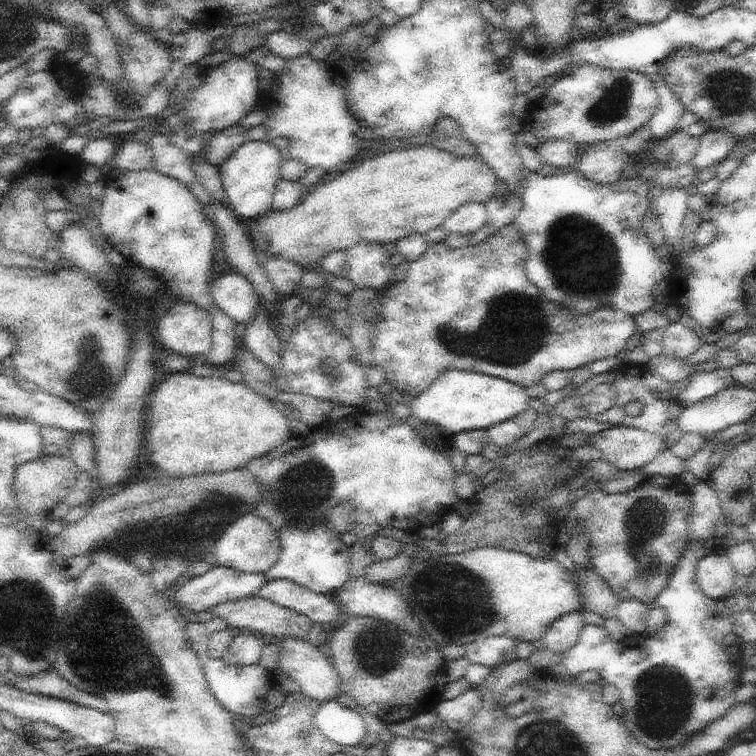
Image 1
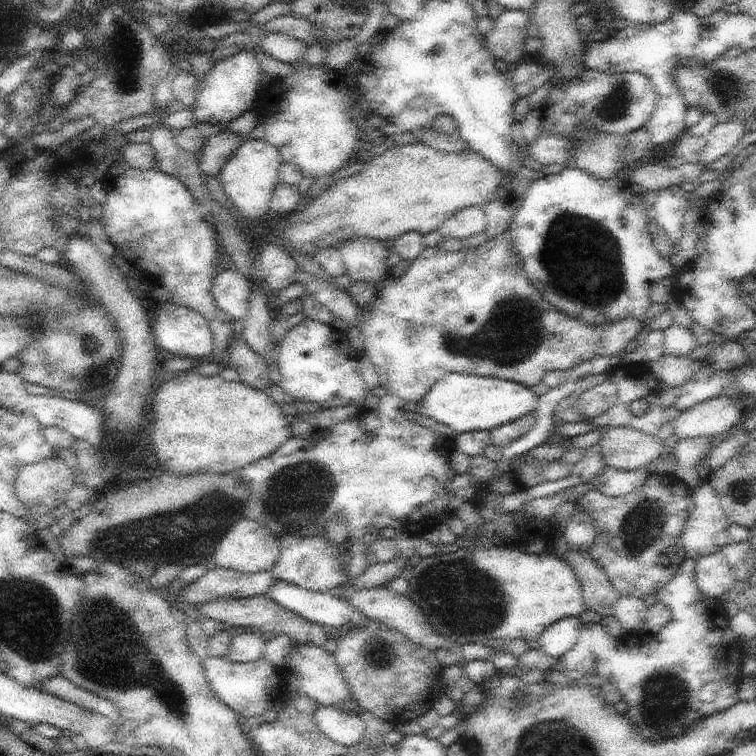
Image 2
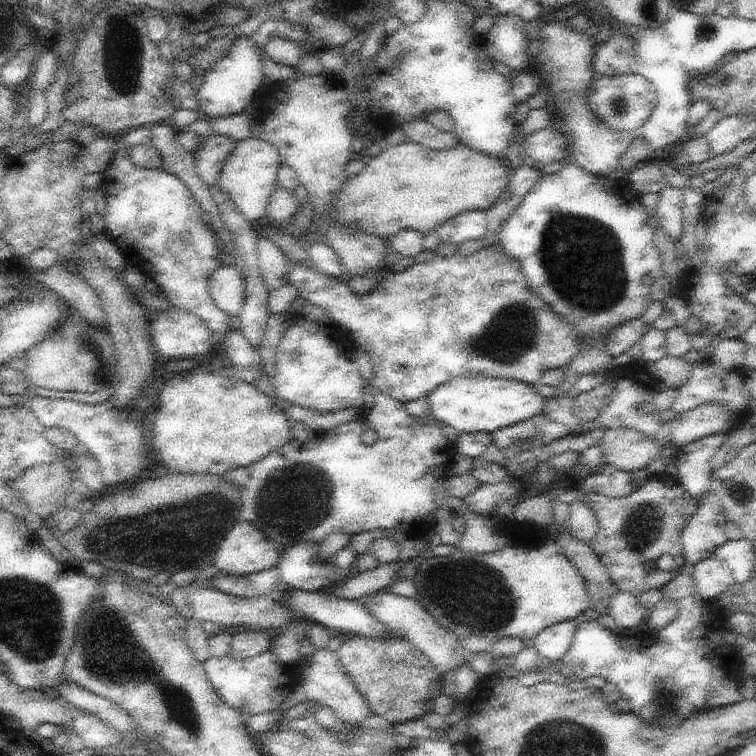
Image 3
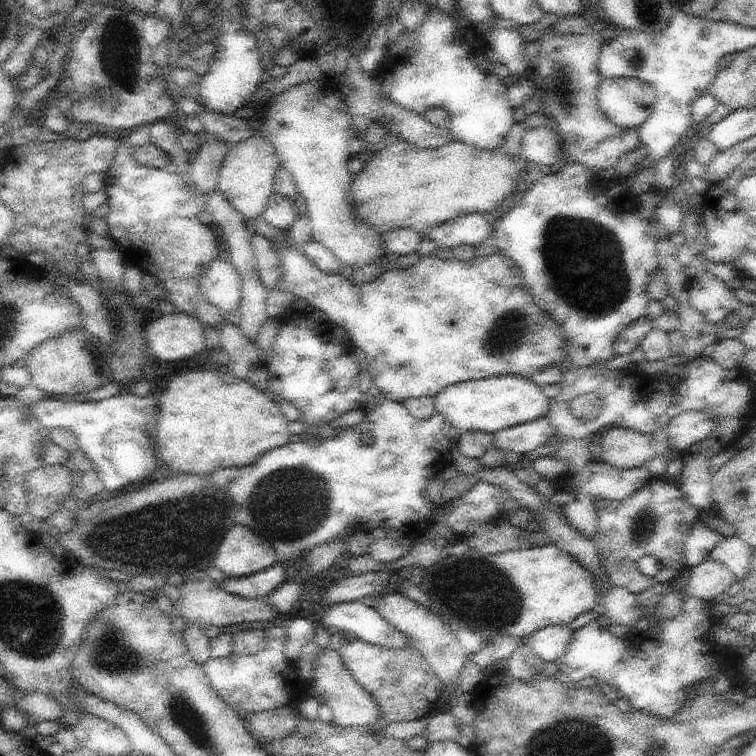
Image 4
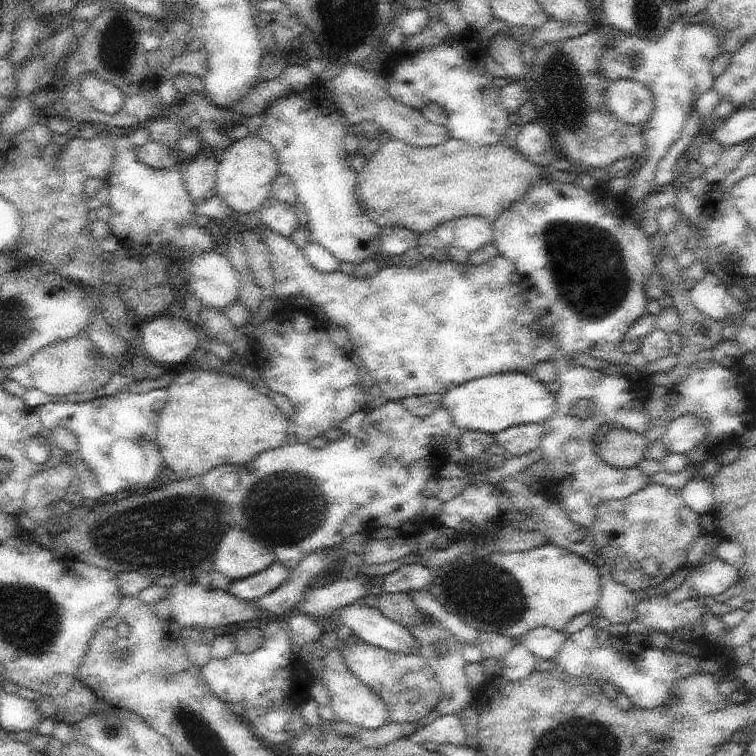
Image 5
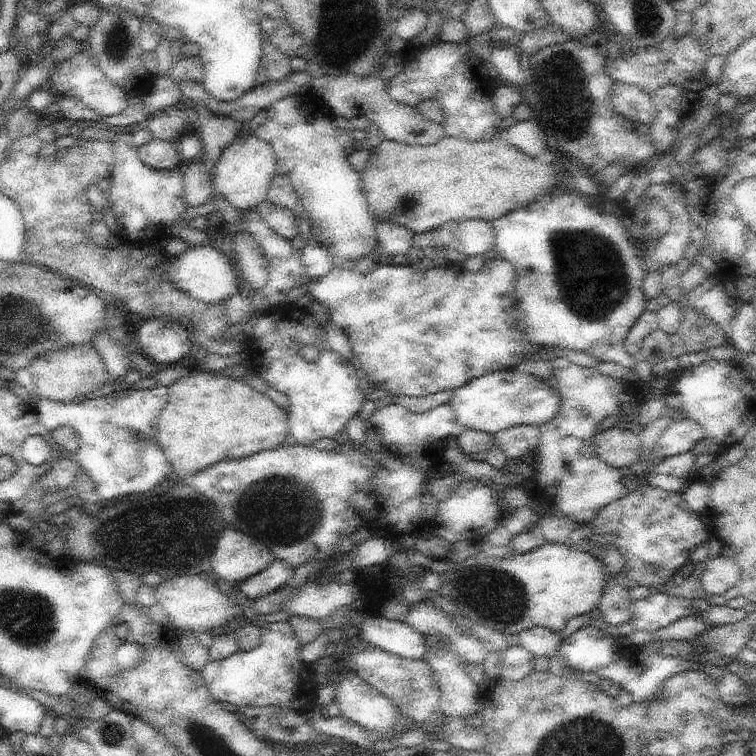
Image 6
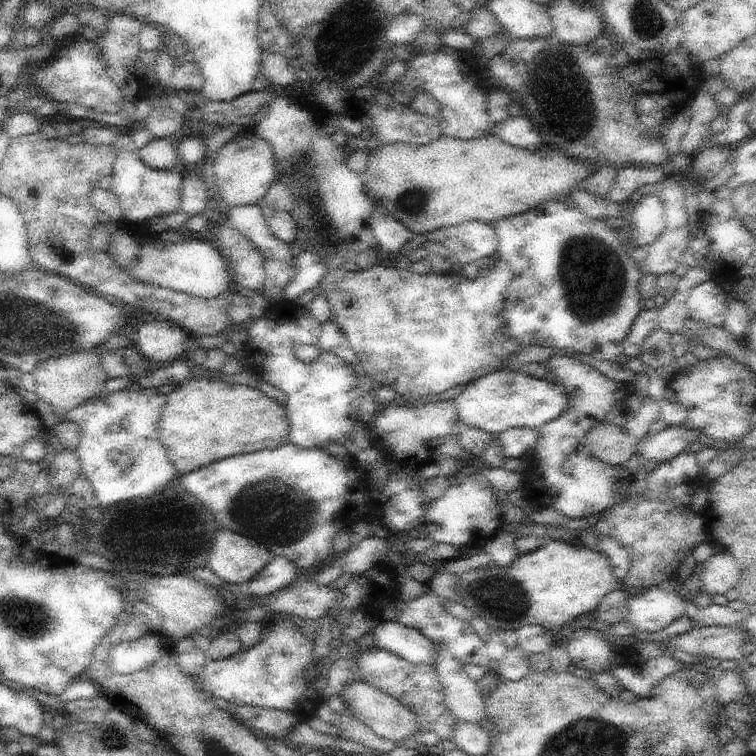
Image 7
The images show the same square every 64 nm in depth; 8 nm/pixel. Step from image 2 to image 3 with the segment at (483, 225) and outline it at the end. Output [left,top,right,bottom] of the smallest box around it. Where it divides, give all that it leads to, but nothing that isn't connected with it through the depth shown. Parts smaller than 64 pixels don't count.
[435,210,488,246]

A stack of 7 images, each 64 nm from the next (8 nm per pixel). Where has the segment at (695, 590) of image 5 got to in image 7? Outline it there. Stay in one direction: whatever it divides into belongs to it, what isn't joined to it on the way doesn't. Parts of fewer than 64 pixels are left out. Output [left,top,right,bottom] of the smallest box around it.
[701,551,742,596]

